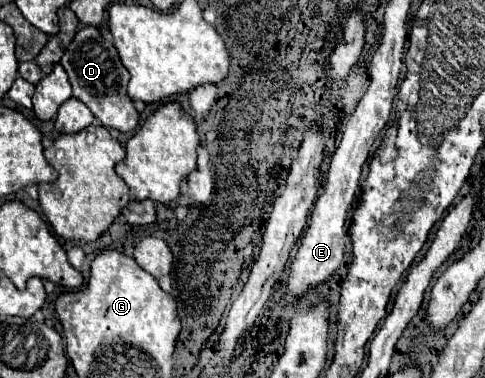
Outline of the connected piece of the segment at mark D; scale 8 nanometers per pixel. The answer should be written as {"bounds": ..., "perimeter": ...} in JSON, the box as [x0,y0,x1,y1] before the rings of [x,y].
{"bounds":[61,25,139,133],"perimeter":[[[105,25],[81,27],[75,33],[69,47],[65,49],[65,53],[61,57],[61,65],[69,75],[69,81],[73,87],[73,97],[83,101],[101,125],[105,125],[107,129],[123,131],[123,133],[133,131],[137,127],[139,113],[127,95],[129,71],[121,65],[119,55],[111,41],[111,33],[107,31]]]}

